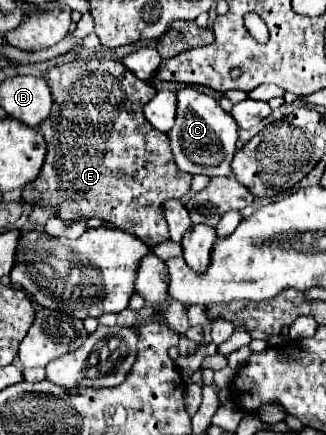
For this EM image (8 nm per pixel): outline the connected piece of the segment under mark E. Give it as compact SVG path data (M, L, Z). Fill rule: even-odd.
M111 58L61 64L51 68L45 74L45 80L53 94L53 106L51 116L39 124L39 130L47 142L47 158L39 178L29 184L29 188L37 192L37 200L33 202L59 208L57 214L63 222L101 218L119 230L139 236L151 248L169 240L167 222L163 218L163 202L189 194L193 176L183 174L175 166L167 134L147 126L147 118L143 118L143 106L155 96L157 90L149 82L135 78L135 74L131 74L131 70L127 70L119 60Z

